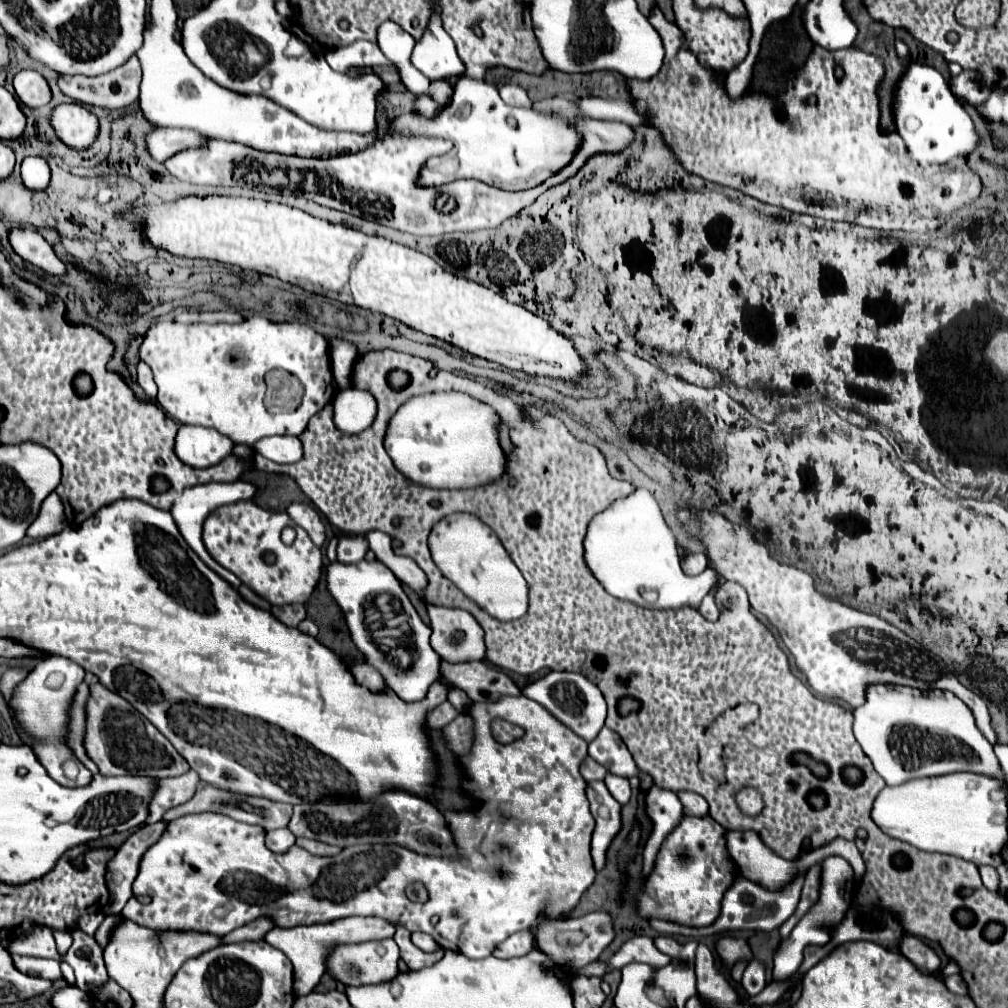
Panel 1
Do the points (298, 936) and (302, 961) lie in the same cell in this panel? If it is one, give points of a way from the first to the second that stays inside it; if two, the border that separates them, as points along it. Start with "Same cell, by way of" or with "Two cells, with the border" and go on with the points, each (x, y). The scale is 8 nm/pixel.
Same cell, by way of (299, 949)

